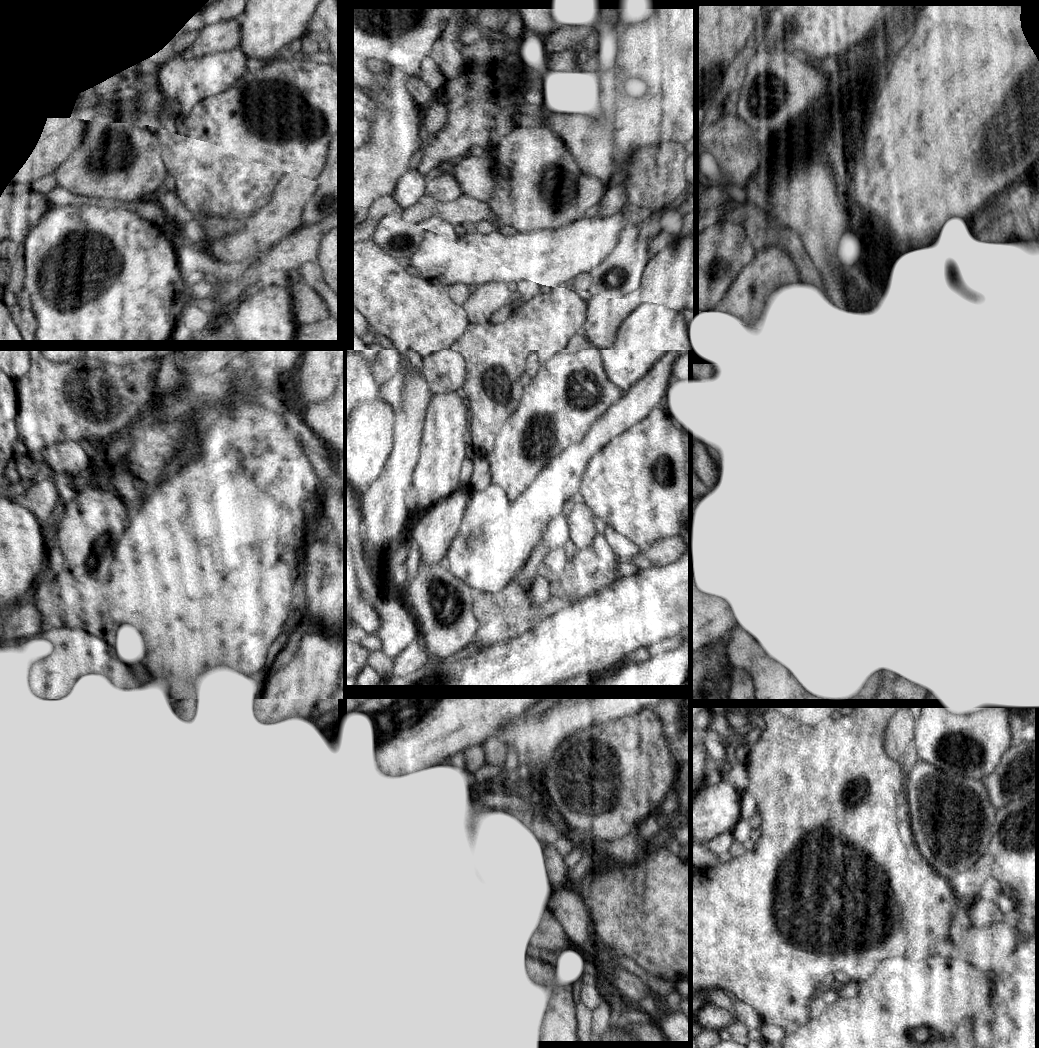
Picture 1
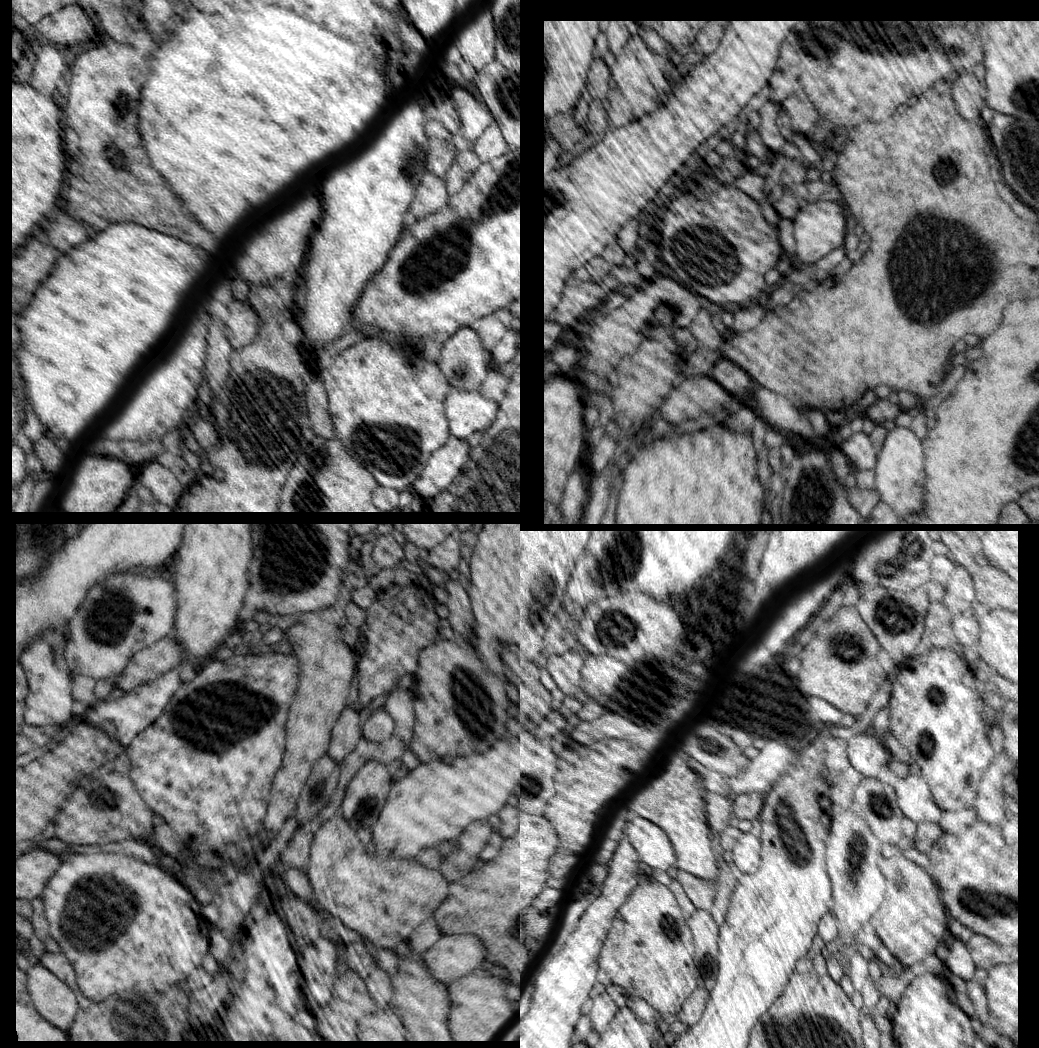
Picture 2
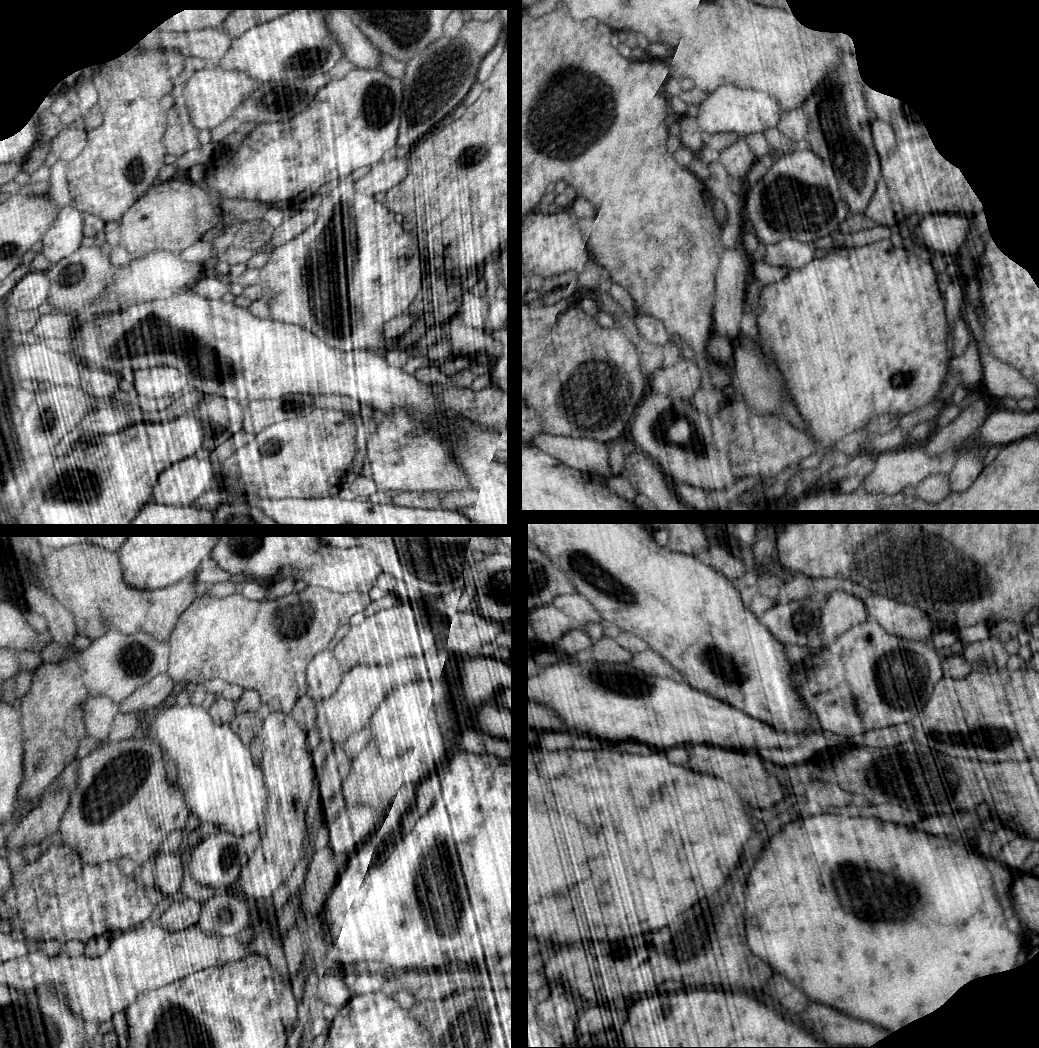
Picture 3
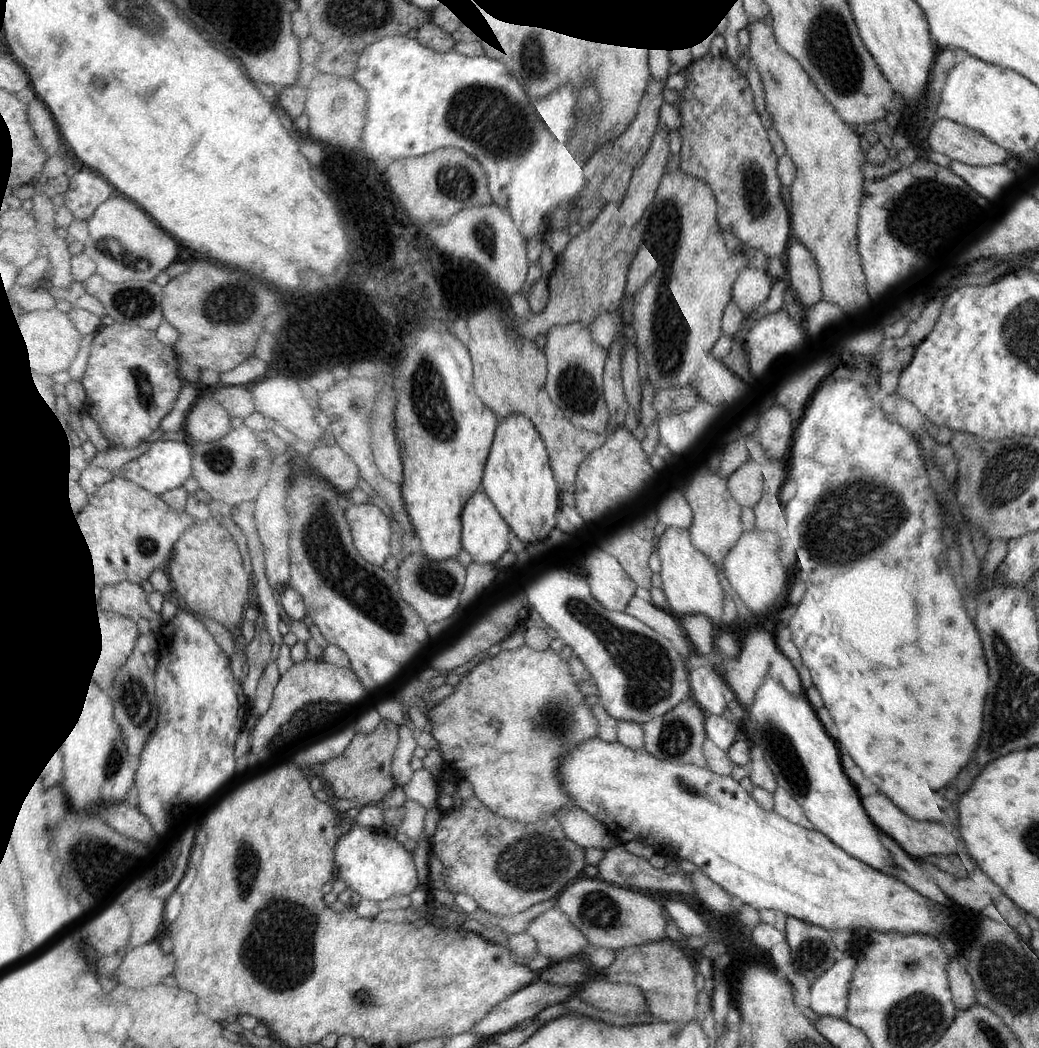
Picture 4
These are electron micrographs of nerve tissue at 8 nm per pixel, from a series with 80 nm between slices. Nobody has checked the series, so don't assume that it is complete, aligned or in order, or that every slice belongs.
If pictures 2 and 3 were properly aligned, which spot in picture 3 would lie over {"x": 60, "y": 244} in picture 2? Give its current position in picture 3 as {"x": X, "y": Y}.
{"x": 791, "y": 994}

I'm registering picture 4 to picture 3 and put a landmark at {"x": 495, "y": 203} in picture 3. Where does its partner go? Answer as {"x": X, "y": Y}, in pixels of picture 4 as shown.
{"x": 296, "y": 854}

